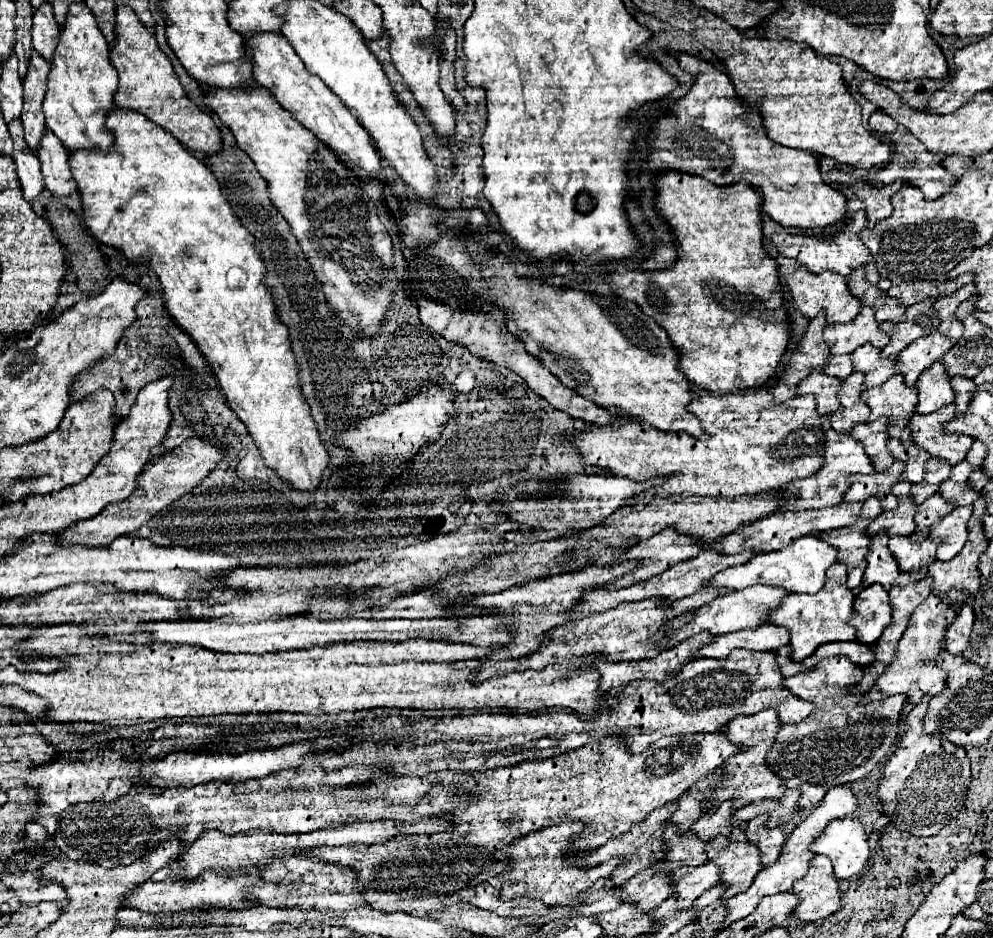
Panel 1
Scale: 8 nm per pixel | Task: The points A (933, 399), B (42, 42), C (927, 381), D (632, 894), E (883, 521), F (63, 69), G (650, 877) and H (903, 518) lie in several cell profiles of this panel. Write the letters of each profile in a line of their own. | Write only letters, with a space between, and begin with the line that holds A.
A C
B
D G
E H
F

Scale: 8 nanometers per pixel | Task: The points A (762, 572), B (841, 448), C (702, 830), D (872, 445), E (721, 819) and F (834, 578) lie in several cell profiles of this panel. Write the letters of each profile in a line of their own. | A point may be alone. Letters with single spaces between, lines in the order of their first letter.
A
B
C E
D
F

